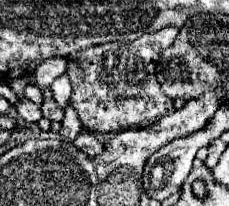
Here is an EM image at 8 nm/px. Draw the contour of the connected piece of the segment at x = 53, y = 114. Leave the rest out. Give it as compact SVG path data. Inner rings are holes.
M42 90L42 98L44 98L44 102L42 102L42 114L44 114L44 118L48 118L48 120L52 120L52 122L62 122L62 118L64 118L64 110L56 104L56 100L54 100L54 96L52 96L52 90Z

